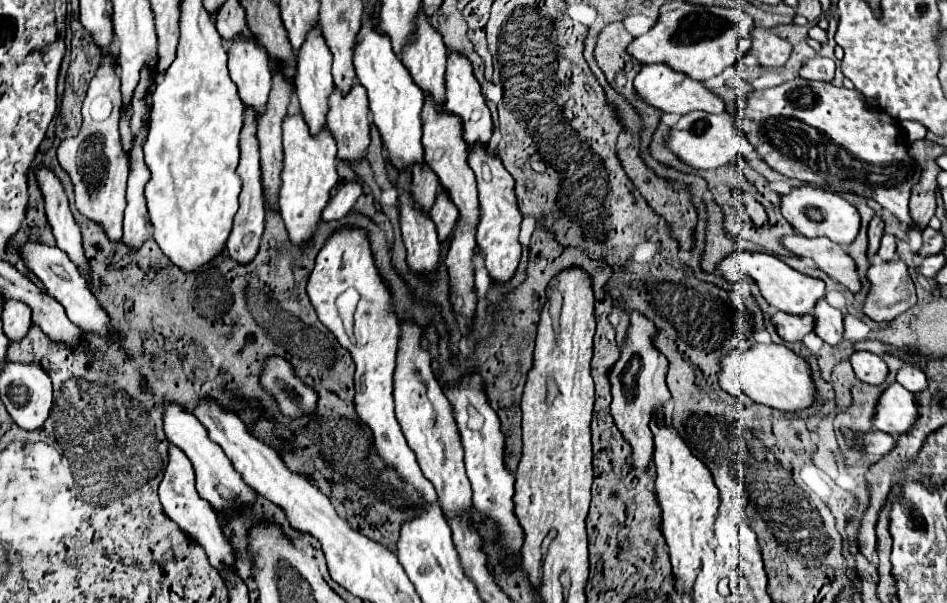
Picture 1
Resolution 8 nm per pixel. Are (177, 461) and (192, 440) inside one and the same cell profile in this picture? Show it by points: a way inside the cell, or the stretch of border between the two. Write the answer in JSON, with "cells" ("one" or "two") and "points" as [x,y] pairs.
{"cells":"two","points":[[169,442],[172,442],[186,453],[194,468],[196,489],[200,497],[208,501],[214,508],[214,511],[217,512]]}

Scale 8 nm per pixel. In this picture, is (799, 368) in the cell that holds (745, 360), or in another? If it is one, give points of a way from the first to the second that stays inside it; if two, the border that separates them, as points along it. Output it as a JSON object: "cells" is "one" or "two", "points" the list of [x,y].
{"cells":"one","points":[[775,366]]}

